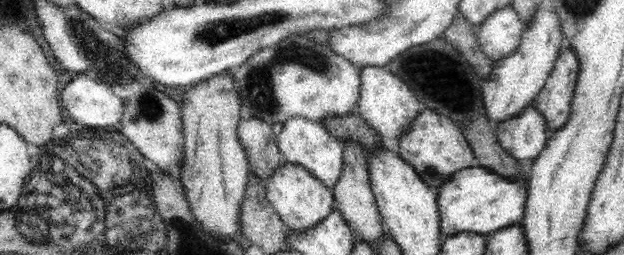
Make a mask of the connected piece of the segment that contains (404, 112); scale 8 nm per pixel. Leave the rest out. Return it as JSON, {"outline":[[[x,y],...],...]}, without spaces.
{"outline":[[[363,67],[359,76],[359,115],[381,137],[394,143],[399,135],[409,131],[412,121],[423,110],[423,107],[420,105],[421,101],[415,97],[411,87],[407,87],[407,83],[403,83],[403,79],[399,79],[395,73],[389,72],[387,67]]]}

